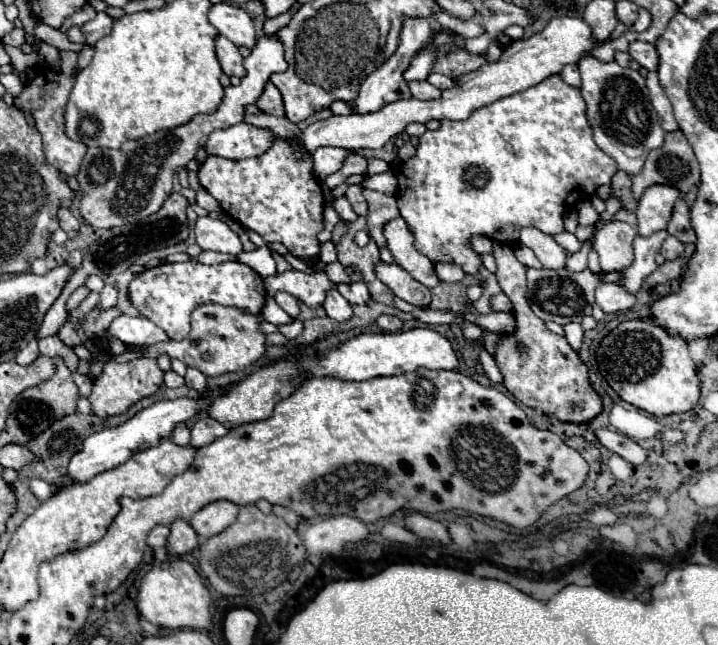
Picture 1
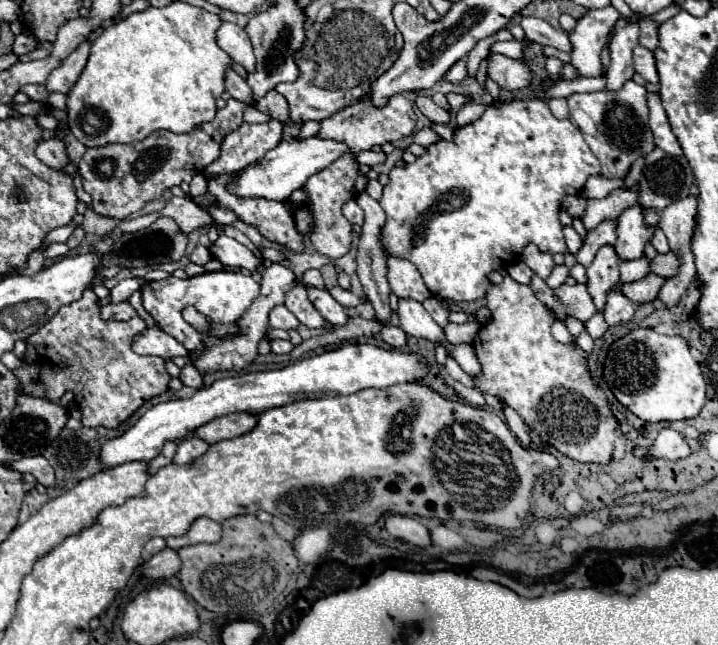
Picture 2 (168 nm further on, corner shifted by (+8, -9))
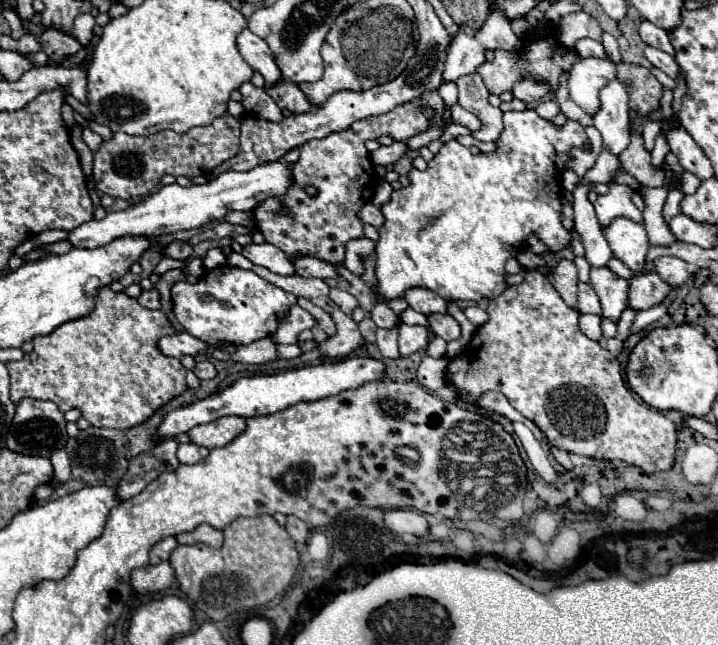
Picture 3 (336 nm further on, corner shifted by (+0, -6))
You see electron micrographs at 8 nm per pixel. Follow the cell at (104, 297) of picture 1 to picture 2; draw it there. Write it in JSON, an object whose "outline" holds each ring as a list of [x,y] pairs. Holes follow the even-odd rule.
{"outline":[[[128,278],[128,280],[118,282],[118,286],[114,286],[114,288],[110,290],[112,302],[116,304],[116,302],[128,300],[128,298],[132,296],[132,292],[136,292],[136,290],[140,290],[140,288],[144,286],[144,282],[146,282],[146,280],[142,280],[142,278]]]}

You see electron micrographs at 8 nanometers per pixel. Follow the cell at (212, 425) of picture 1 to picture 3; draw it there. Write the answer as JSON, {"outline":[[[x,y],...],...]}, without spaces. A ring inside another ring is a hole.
{"outline":[[[182,443],[178,447],[178,459],[180,463],[186,463],[186,465],[194,465],[198,461],[202,461],[204,457],[208,457],[208,449],[202,447],[202,445],[196,445],[196,443]]]}

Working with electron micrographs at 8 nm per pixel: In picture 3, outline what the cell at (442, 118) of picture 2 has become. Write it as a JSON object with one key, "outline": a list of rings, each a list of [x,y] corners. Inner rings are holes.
{"outline":[[[452,105],[452,107],[448,107],[448,109],[450,109],[450,115],[452,115],[452,123],[460,123],[460,125],[468,127],[470,131],[480,129],[480,121],[478,121],[478,117],[472,115],[470,111],[462,109],[460,105]]]}

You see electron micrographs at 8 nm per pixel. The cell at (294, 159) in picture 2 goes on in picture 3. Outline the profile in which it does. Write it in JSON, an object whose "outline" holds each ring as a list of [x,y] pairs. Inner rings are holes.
{"outline":[[[284,159],[272,161],[268,165],[258,165],[250,171],[224,171],[216,179],[204,183],[204,185],[190,185],[182,187],[178,183],[166,185],[158,189],[148,199],[140,201],[134,207],[128,207],[126,211],[112,211],[102,221],[86,221],[74,231],[70,231],[68,241],[74,243],[74,247],[102,247],[108,245],[114,239],[120,237],[140,237],[140,235],[166,235],[182,229],[196,229],[200,225],[206,225],[210,221],[222,221],[228,211],[252,211],[260,201],[266,201],[268,197],[280,197],[288,191],[288,187],[294,181],[292,175],[294,163],[288,163]]]}

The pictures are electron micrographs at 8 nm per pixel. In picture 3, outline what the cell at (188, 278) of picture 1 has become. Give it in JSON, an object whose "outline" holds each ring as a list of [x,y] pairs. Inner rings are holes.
{"outline":[[[218,267],[204,273],[196,283],[184,279],[172,285],[172,311],[176,319],[190,335],[202,339],[208,347],[220,347],[220,343],[240,347],[272,335],[278,327],[278,319],[294,303],[296,295],[260,279],[254,271],[238,267]]]}

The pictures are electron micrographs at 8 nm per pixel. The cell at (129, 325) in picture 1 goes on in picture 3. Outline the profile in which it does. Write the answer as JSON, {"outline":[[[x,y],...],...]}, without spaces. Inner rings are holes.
{"outline":[[[186,331],[174,333],[174,335],[164,335],[158,341],[158,349],[168,355],[168,357],[182,357],[182,355],[198,355],[208,349],[208,345]]]}

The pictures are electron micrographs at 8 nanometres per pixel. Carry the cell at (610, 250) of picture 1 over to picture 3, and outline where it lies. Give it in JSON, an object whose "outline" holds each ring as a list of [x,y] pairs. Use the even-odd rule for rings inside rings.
{"outline":[[[592,267],[590,285],[600,297],[602,315],[612,321],[618,321],[620,313],[628,305],[628,281],[616,277],[608,267]]]}

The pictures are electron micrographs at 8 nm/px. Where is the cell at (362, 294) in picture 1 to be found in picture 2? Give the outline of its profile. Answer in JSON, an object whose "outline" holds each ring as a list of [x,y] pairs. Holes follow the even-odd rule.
{"outline":[[[364,302],[364,304],[360,304],[360,306],[356,306],[356,308],[348,308],[348,314],[350,316],[362,316],[362,318],[366,318],[366,320],[374,320],[374,308],[372,308],[372,304],[370,302]]]}

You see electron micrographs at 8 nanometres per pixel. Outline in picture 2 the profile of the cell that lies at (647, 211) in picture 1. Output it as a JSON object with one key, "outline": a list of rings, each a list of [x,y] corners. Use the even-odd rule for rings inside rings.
{"outline":[[[632,206],[622,212],[616,220],[616,242],[614,250],[620,260],[636,260],[642,256],[646,242],[652,238],[654,228],[644,224],[642,206]]]}

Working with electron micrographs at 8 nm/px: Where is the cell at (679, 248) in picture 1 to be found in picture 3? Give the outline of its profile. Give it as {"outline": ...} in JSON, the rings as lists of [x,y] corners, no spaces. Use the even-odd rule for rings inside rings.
{"outline":[[[666,255],[656,259],[656,273],[672,287],[680,287],[688,281],[690,273],[688,273],[688,265],[686,261],[674,257],[674,255]]]}

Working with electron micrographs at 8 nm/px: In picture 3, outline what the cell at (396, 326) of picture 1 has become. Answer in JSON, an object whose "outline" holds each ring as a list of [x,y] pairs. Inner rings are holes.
{"outline":[[[400,325],[400,335],[398,335],[398,345],[400,345],[400,355],[410,355],[420,349],[426,349],[428,345],[428,329],[426,327],[410,327],[410,325]]]}

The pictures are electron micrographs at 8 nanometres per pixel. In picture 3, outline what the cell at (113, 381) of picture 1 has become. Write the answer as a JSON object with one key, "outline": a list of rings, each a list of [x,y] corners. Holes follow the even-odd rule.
{"outline":[[[104,287],[96,295],[96,307],[90,315],[72,319],[56,327],[46,337],[34,337],[34,351],[26,353],[20,361],[8,361],[10,373],[10,399],[18,403],[24,397],[48,399],[54,401],[62,413],[72,407],[82,411],[82,417],[94,427],[112,427],[112,429],[130,429],[144,423],[158,407],[168,403],[172,397],[186,391],[186,369],[180,359],[166,357],[156,349],[156,341],[162,335],[176,333],[162,311],[148,311],[138,305],[136,299],[114,293],[110,287]]]}

